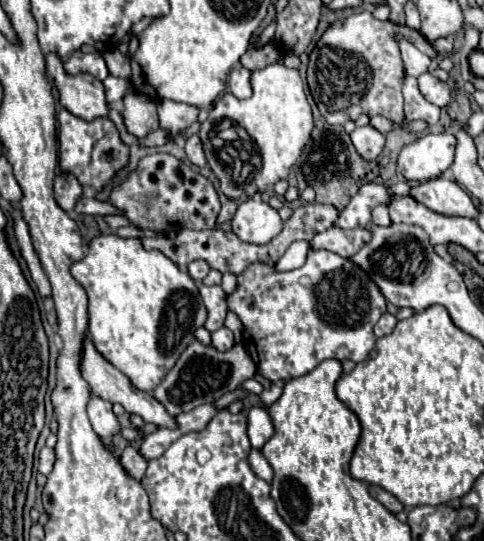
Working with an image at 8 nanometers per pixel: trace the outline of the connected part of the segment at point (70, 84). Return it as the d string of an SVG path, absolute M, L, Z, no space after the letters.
M49 53L45 61L47 61L47 75L57 85L61 105L67 111L81 117L83 121L107 117L109 105L105 99L103 83L99 79L95 79L89 73L81 73L77 77L67 75L63 63L55 53Z

